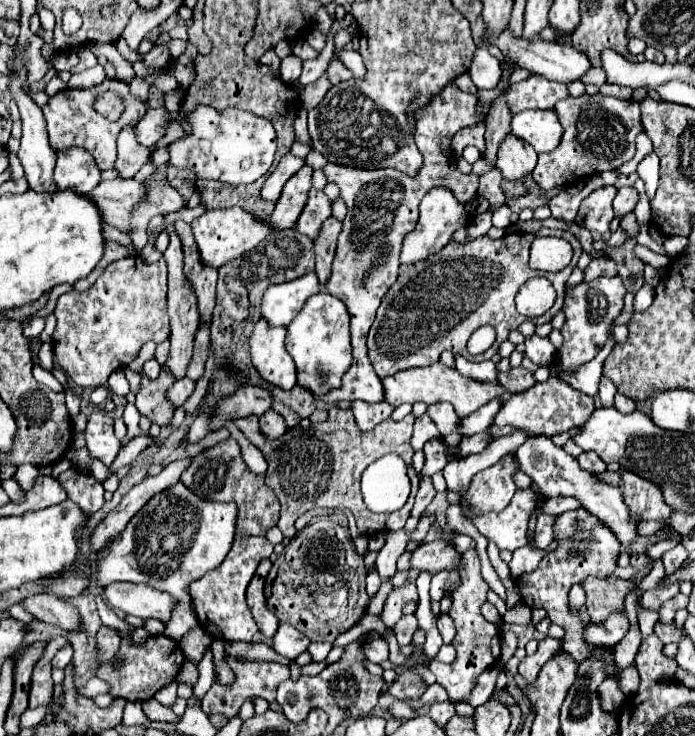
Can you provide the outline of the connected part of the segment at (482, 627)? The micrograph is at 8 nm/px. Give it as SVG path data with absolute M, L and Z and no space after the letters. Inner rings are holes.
M469 550L469 552L463 554L463 570L459 570L459 576L461 576L461 584L449 594L451 600L453 600L449 616L455 622L455 628L457 628L457 634L453 638L457 658L449 666L441 664L437 660L433 660L429 664L429 670L437 676L437 684L441 684L447 690L447 696L449 696L451 702L465 702L471 696L479 674L499 660L501 640L503 640L501 630L495 628L491 622L487 622L481 614L481 606L487 600L489 586L479 572L479 558L477 558L475 550Z

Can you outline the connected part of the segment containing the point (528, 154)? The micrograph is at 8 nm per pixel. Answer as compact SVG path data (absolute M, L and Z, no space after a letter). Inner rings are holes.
M511 132L503 138L497 154L497 168L503 172L505 180L515 180L531 172L537 164L537 152L531 150L519 138L511 138Z

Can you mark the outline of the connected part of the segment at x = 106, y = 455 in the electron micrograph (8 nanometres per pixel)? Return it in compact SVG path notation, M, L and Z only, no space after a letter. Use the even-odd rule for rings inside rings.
M93 412L89 416L85 436L91 456L99 458L105 466L111 466L121 450L121 442L113 434L113 418L105 412Z

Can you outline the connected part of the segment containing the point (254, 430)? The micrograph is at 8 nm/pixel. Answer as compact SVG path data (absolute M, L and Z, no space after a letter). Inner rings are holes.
M413 414L405 416L401 422L393 422L389 418L381 424L377 424L377 428L373 428L371 432L359 432L359 430L353 432L351 428L347 428L347 430L335 428L331 432L319 432L315 426L309 426L309 428L293 426L293 428L287 428L287 432L275 440L263 438L257 416L239 418L235 424L251 440L251 444L261 448L261 452L269 464L265 482L277 494L277 498L281 502L281 518L279 518L277 526L285 538L293 538L295 520L313 508L333 508L333 510L347 508L347 510L351 510L357 520L359 532L367 534L367 536L373 536L373 534L379 534L385 530L401 530L405 526L405 520L409 518L409 512L413 508L413 500L417 494L417 486L419 486L419 476L411 466L413 448L409 444L409 438L413 432L413 422L415 422ZM385 454L397 454L405 460L408 476L411 478L411 496L401 510L389 512L389 514L375 514L363 504L359 480L361 480L361 472L371 462L375 462L377 458L381 458Z

